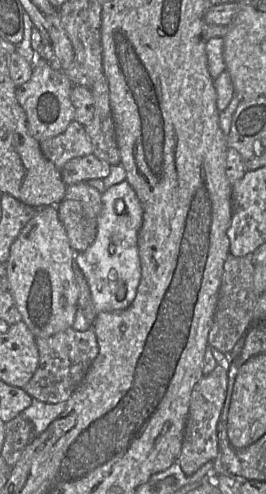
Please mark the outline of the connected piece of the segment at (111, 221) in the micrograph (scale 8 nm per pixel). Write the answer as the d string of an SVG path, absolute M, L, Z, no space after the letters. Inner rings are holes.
M124 180L107 188L101 196L102 208L97 216L97 234L93 243L84 251L76 252L74 262L82 271L90 292L95 310L110 312L127 308L134 300L141 279L141 264L138 253L138 231L142 224L143 209L136 192ZM122 199L125 211L118 214L115 211L115 202ZM119 285L125 285L126 295L117 299L116 291Z

